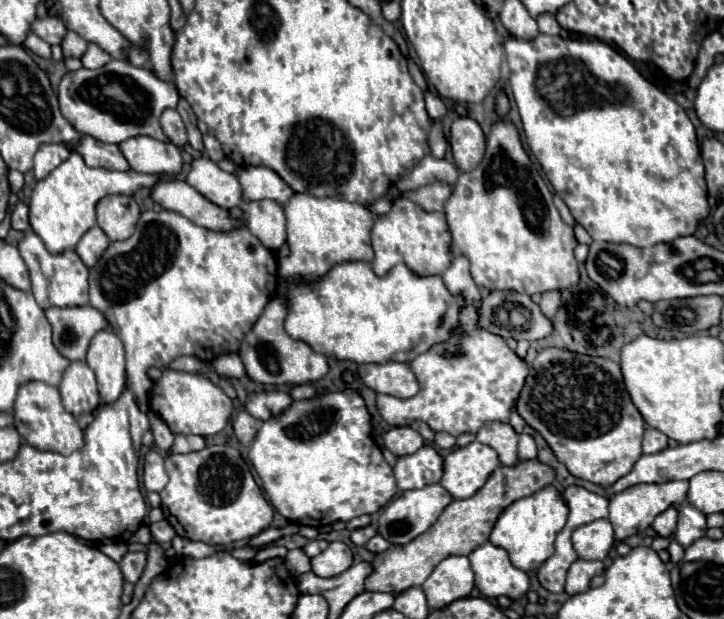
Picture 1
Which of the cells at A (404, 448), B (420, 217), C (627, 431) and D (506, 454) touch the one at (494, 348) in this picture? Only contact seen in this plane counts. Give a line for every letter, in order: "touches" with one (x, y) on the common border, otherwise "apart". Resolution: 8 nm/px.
A: touches (399, 425)
B: touches (448, 266)
C: touches (524, 383)
D: touches (492, 421)

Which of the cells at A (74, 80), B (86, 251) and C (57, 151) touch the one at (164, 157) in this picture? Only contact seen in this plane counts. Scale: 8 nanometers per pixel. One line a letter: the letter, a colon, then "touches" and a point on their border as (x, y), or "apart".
A: touches (143, 135)
B: apart
C: apart

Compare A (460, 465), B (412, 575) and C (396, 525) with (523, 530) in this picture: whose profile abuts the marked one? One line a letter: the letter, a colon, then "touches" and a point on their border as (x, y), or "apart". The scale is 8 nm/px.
A: apart
B: touches (511, 503)
C: apart

